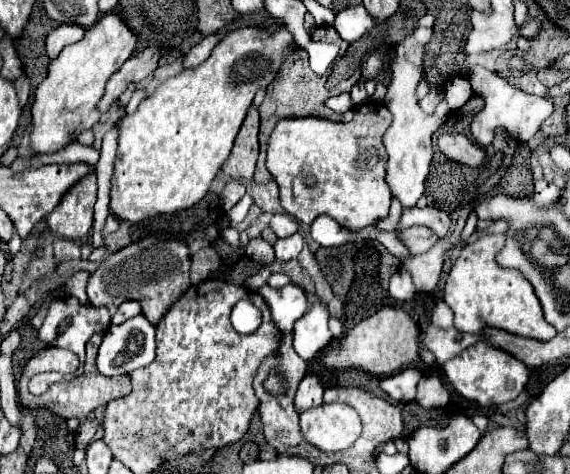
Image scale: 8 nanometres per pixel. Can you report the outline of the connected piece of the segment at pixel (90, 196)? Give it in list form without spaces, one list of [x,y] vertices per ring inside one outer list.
[[[96,173],[76,183],[60,201],[60,205],[48,213],[46,221],[52,233],[84,241],[88,239],[94,223],[94,203],[96,203]]]

